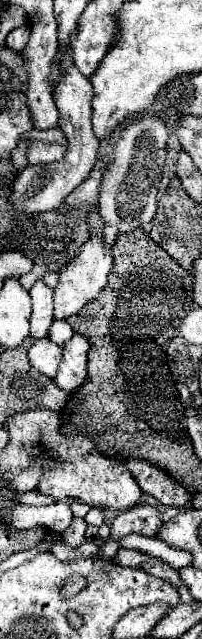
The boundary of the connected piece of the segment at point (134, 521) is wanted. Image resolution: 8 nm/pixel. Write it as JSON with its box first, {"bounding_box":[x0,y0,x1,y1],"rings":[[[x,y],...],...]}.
{"bounding_box":[99,505,163,559],"rings":[[[133,505],[133,509],[119,513],[111,523],[111,535],[109,535],[109,541],[105,543],[105,547],[101,549],[99,559],[113,559],[115,553],[121,549],[119,541],[129,533],[157,537],[161,523],[163,523],[163,519],[159,515],[159,509],[151,507],[151,505]]]}

